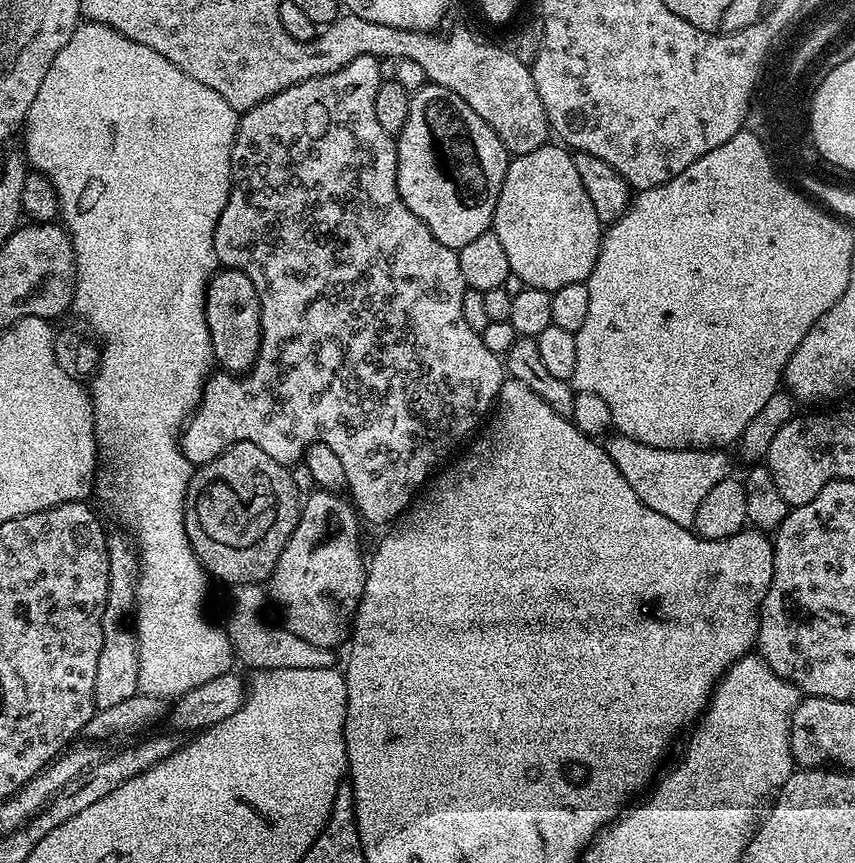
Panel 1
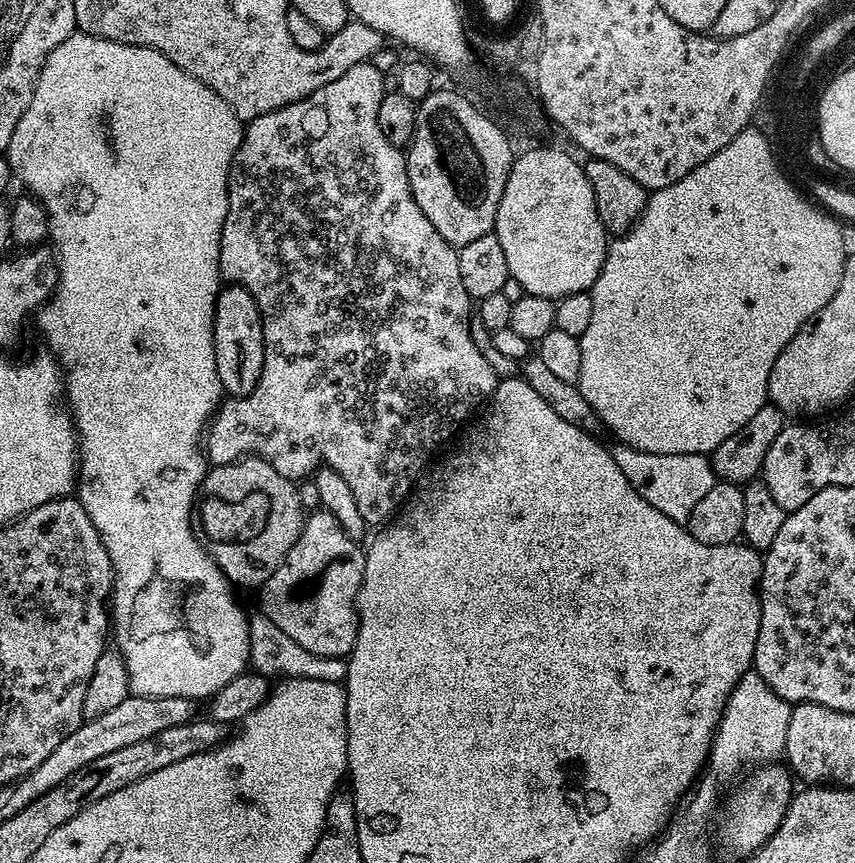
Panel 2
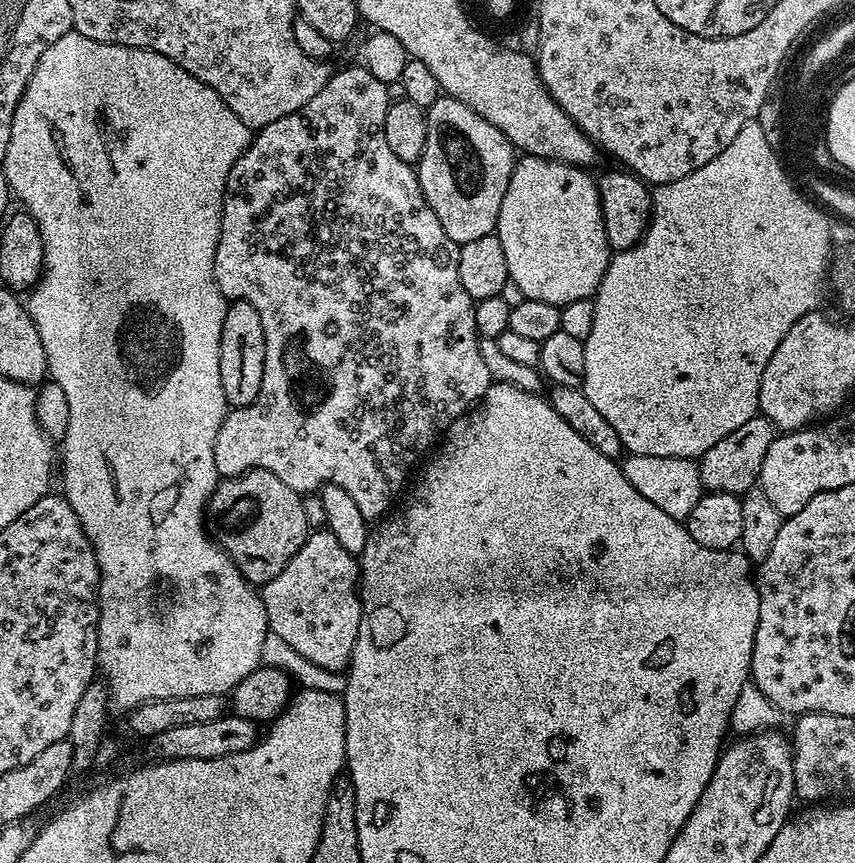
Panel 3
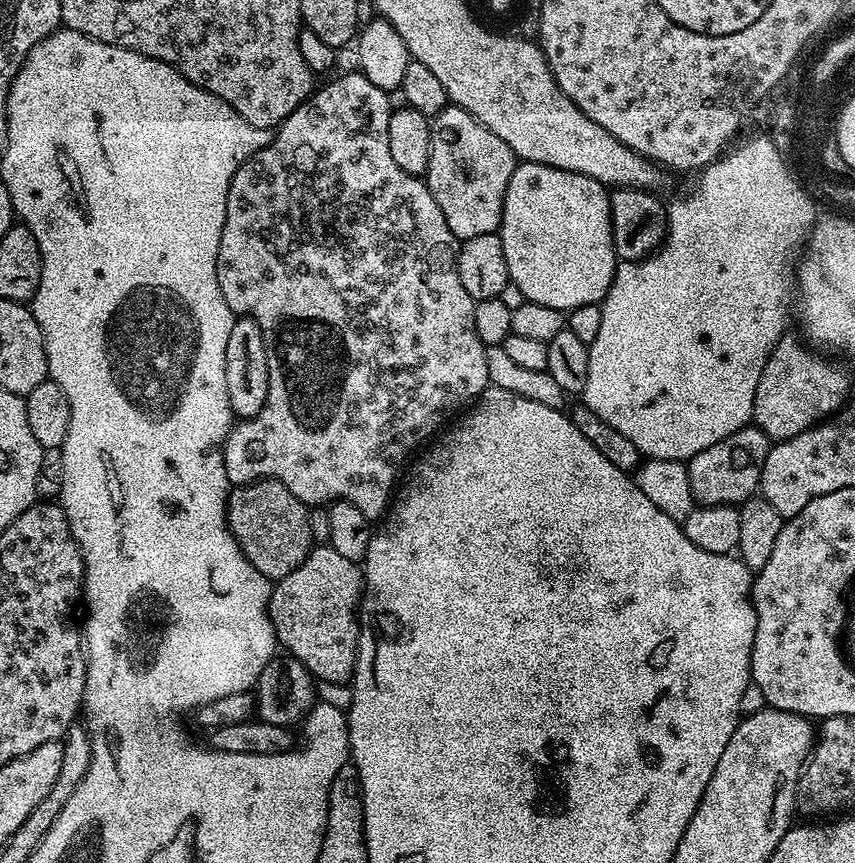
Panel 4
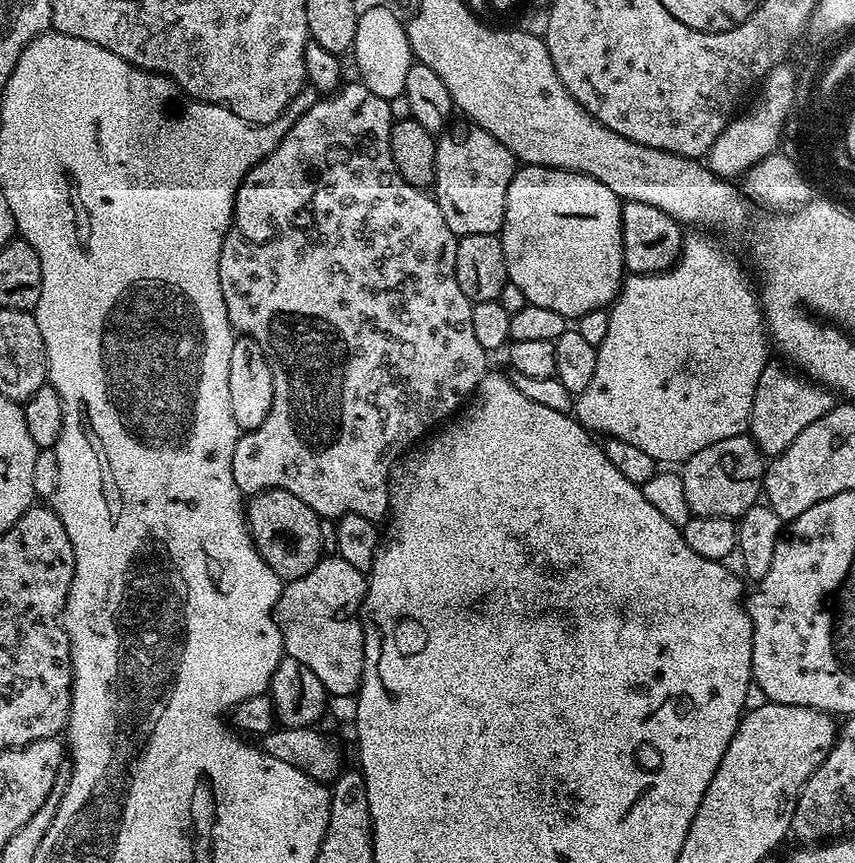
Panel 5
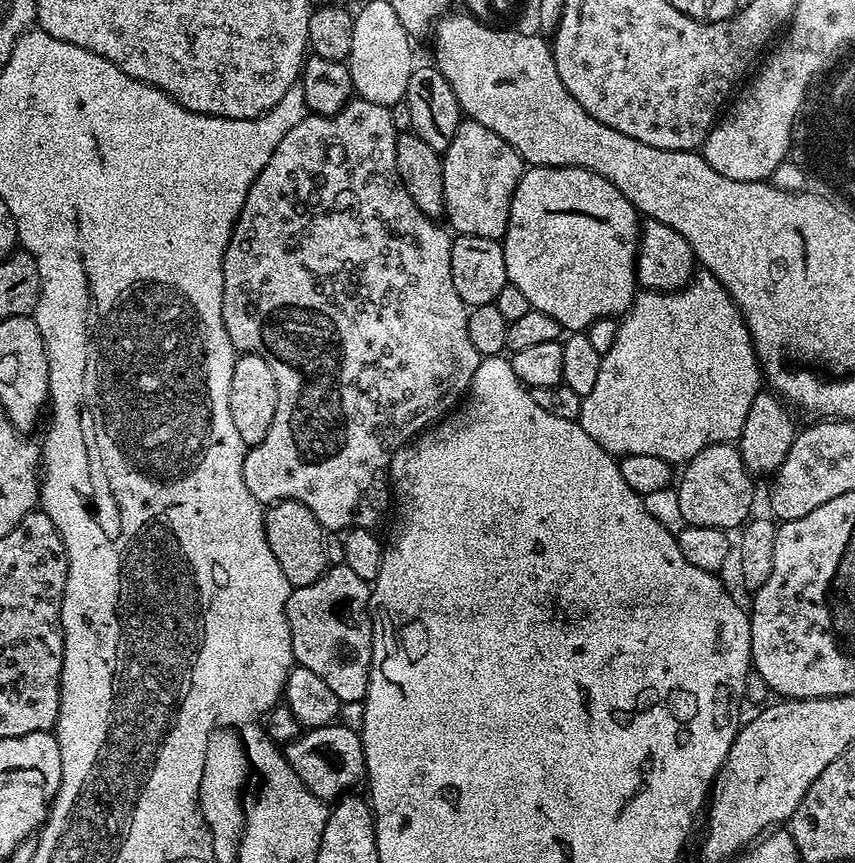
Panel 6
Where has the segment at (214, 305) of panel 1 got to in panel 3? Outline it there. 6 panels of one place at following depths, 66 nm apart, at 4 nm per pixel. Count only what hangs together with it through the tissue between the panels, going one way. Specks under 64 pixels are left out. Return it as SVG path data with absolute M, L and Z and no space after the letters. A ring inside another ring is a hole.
M233 300L229 303L226 322L222 322L222 342L218 350L218 370L222 370L222 390L226 394L232 408L250 406L258 398L258 390L262 390L262 374L266 362L266 334L262 334L262 318L258 318L258 310L245 300Z

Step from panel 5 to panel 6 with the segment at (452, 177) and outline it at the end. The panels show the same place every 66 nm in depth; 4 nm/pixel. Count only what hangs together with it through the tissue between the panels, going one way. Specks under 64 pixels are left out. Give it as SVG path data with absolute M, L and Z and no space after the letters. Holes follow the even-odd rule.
M467 118L461 119L450 146L442 153L442 159L444 161L444 216L451 231L462 236L503 241L506 230L510 226L510 206L514 198L514 190L526 171L524 160L506 141L498 138L494 130L486 130L486 126Z

